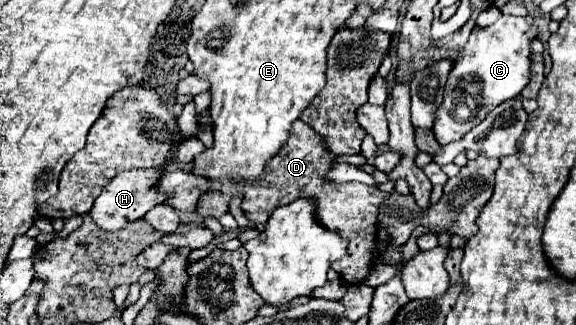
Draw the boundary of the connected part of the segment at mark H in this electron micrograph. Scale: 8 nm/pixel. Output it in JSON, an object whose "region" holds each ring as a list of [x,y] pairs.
{"region":[[[127,170],[117,174],[105,188],[103,192],[97,196],[93,208],[87,212],[91,216],[91,220],[107,232],[115,232],[115,230],[123,230],[123,226],[127,226],[129,222],[135,222],[139,218],[145,216],[145,212],[149,212],[153,206],[157,206],[159,202],[163,202],[167,196],[157,194],[151,190],[153,184],[159,182],[159,172],[157,170]]]}

